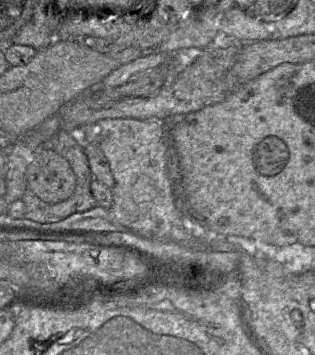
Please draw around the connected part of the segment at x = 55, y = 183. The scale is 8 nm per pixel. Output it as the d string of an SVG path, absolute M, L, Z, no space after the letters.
M40 148L26 169L27 188L41 200L57 203L68 199L76 187L75 173L62 155Z

